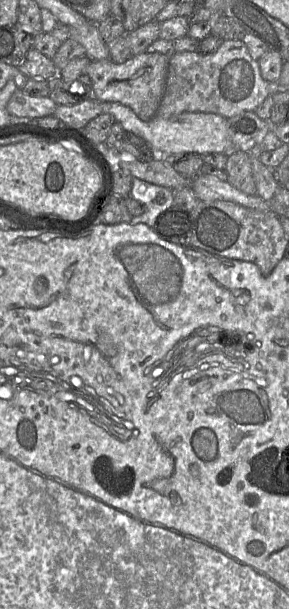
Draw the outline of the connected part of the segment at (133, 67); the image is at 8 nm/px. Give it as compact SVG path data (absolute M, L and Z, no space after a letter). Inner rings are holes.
M144 51L140 54L132 55L123 63L114 63L110 59L93 60L88 66L88 75L91 79L90 95L100 102L114 102L125 105L142 121L149 122L156 116L166 90L169 59L158 52L149 53Z

